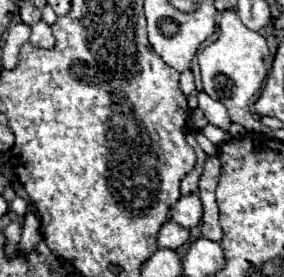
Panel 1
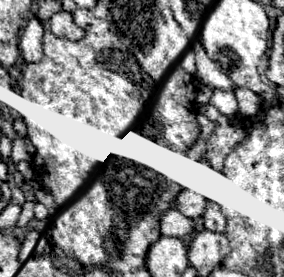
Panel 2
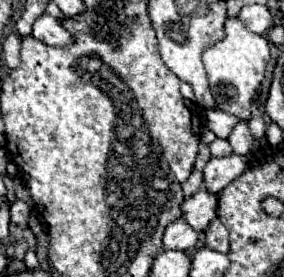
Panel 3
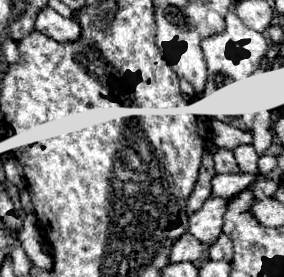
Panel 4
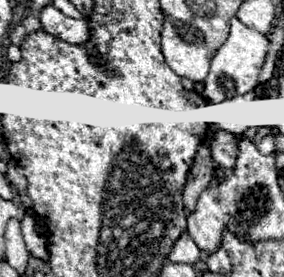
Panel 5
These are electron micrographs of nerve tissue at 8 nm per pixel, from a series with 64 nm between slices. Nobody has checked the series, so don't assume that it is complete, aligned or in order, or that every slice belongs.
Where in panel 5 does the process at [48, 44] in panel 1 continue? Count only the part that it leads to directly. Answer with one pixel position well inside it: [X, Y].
[76, 33]

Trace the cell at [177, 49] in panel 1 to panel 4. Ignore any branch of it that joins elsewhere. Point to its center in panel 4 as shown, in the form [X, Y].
[188, 3]

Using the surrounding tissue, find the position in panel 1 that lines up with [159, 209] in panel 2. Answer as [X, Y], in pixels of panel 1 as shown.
[161, 220]

